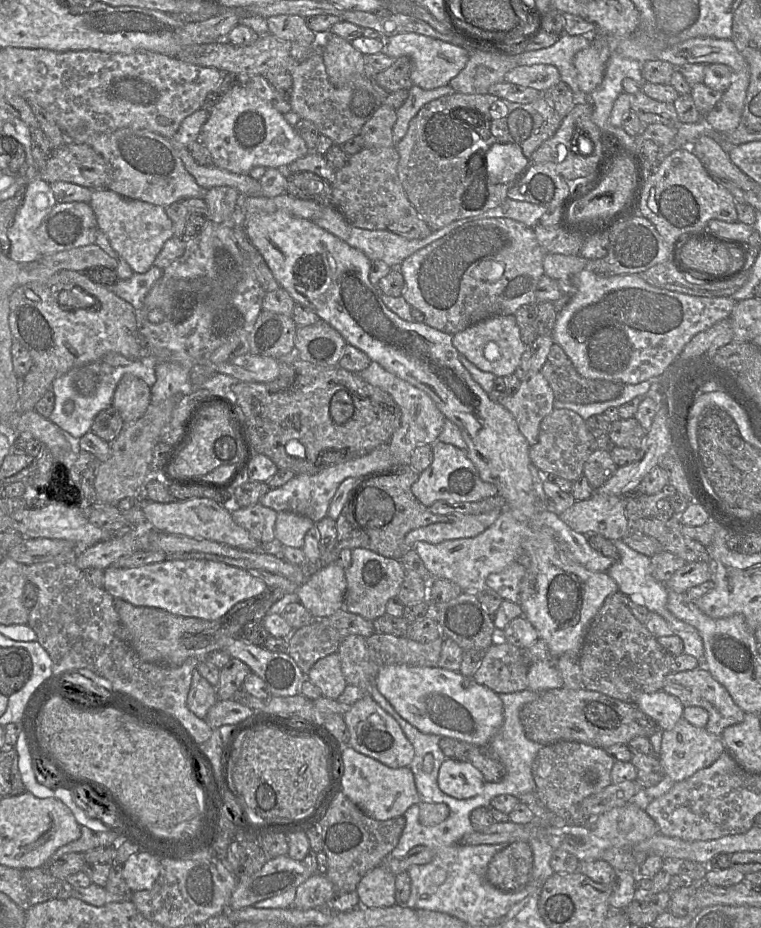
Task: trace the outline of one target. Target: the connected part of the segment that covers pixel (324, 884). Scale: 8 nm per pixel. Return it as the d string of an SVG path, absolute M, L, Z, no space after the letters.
M315 873L297 887L293 906L301 910L320 908L335 892L334 885L325 874Z

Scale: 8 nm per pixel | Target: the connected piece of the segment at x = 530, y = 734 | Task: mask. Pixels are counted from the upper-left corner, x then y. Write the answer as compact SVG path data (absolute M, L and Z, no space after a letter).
M562 687L536 693L537 698L520 709L519 718L525 736L543 746L570 741L605 749L616 744L628 745L635 737L649 738L659 728L636 703L626 703L601 692Z

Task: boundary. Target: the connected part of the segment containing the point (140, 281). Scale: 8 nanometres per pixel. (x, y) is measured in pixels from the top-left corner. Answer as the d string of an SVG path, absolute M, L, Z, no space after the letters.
M153 265L146 272L134 272L130 278L125 280L118 279L112 285L106 286L138 311L142 310L147 293L161 277L162 269Z

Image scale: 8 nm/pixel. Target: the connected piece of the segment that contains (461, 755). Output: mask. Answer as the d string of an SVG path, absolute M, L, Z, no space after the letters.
M441 737L439 747L446 758L472 764L481 772L485 782L497 783L505 776L505 768L492 754L489 744L477 746L453 738Z

